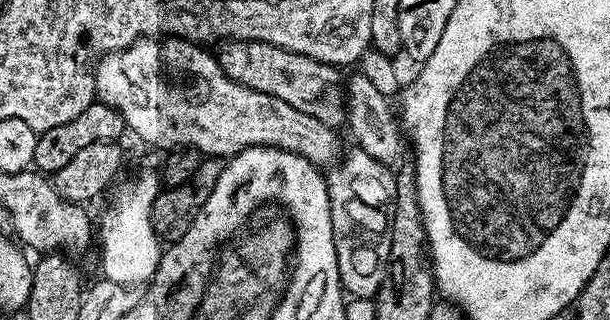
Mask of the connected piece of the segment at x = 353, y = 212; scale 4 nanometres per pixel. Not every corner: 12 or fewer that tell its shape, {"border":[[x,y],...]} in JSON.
{"border":[[360,148],[325,176],[339,278],[373,298],[396,175]]}

